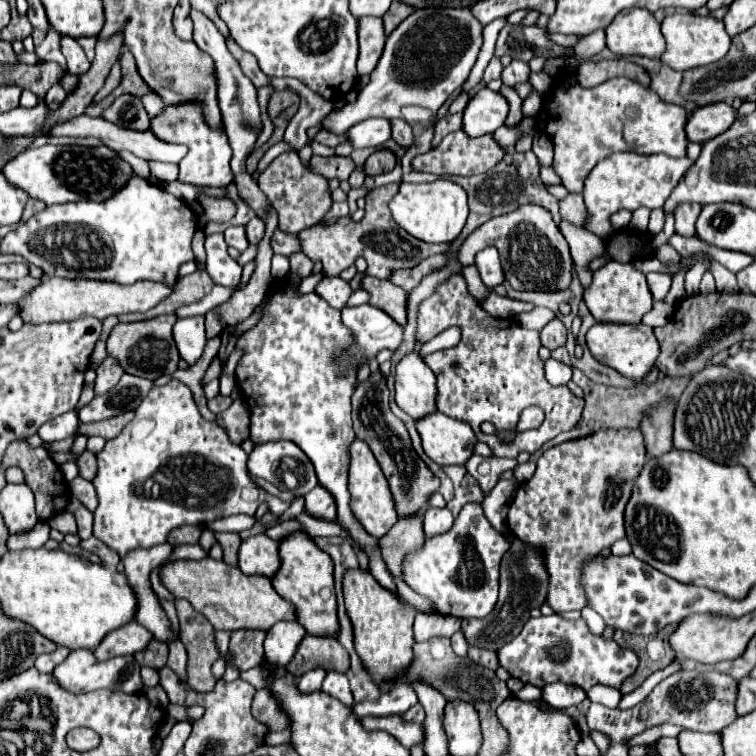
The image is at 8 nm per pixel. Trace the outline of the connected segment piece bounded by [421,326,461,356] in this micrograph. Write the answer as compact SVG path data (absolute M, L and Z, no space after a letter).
M453 326L453 328L447 328L443 330L441 334L437 334L433 340L425 342L423 348L421 348L421 356L427 356L431 352L437 352L437 350L445 350L445 348L453 348L457 346L461 340L461 328Z

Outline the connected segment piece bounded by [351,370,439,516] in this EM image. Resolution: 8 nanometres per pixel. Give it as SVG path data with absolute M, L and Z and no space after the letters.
M381 370L371 372L355 390L353 398L353 430L355 438L369 444L375 458L381 464L381 470L389 482L389 488L395 498L395 508L399 516L409 516L419 512L429 494L439 488L439 478L425 466L425 462L417 456L417 452L411 446L409 432L405 424L389 410L389 388L387 378L381 374Z

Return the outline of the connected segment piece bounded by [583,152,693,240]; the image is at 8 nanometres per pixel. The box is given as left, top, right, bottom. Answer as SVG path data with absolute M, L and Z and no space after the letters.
M617 152L603 162L599 162L585 180L585 206L589 210L587 228L589 232L597 234L605 240L607 232L613 232L613 226L609 224L609 216L621 208L625 210L637 210L641 206L653 210L663 208L665 200L673 192L673 188L679 184L679 180L685 176L685 172L691 168L689 158L669 158L665 154L653 154L643 156L635 152Z

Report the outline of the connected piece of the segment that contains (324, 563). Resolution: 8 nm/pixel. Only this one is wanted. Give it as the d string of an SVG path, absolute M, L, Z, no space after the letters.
M295 532L287 536L281 546L281 568L279 572L271 578L273 588L277 594L293 604L295 616L299 624L307 630L311 636L333 636L337 638L337 628L339 628L339 618L337 618L337 602L335 602L335 588L333 588L333 562L327 552L319 550L309 534Z

